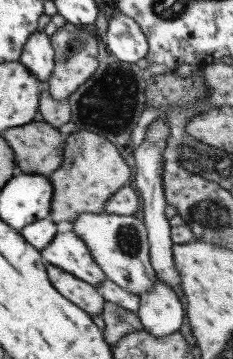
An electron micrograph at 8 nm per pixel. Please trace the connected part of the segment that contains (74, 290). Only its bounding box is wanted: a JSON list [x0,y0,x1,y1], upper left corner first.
[46,263,106,317]

